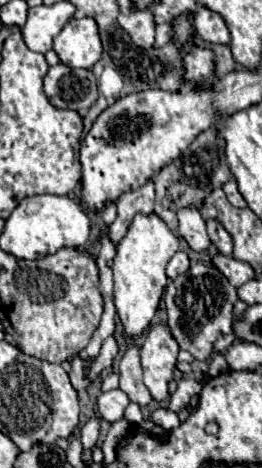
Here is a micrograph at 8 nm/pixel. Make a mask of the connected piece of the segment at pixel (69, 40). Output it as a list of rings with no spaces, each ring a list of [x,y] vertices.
[[[69,20],[65,28],[55,36],[53,50],[59,56],[61,64],[69,68],[93,68],[93,64],[101,58],[103,50],[95,20]]]

